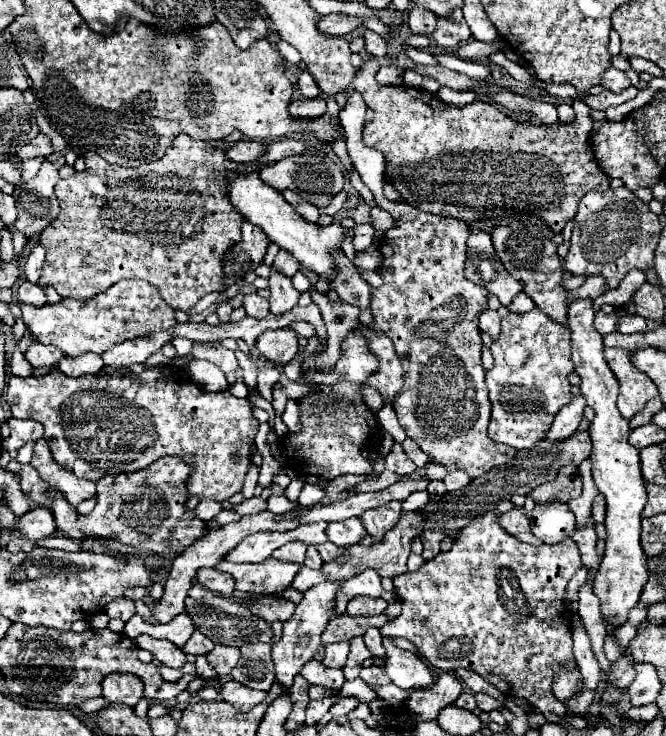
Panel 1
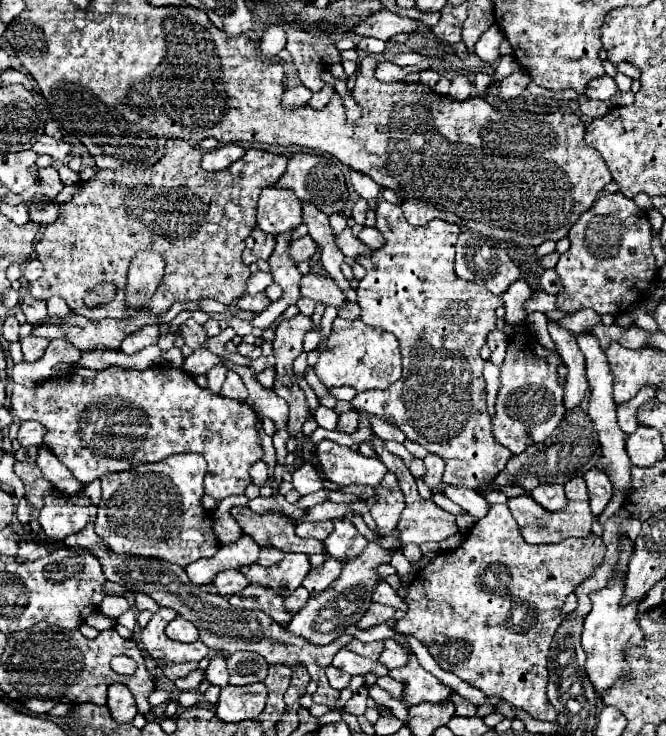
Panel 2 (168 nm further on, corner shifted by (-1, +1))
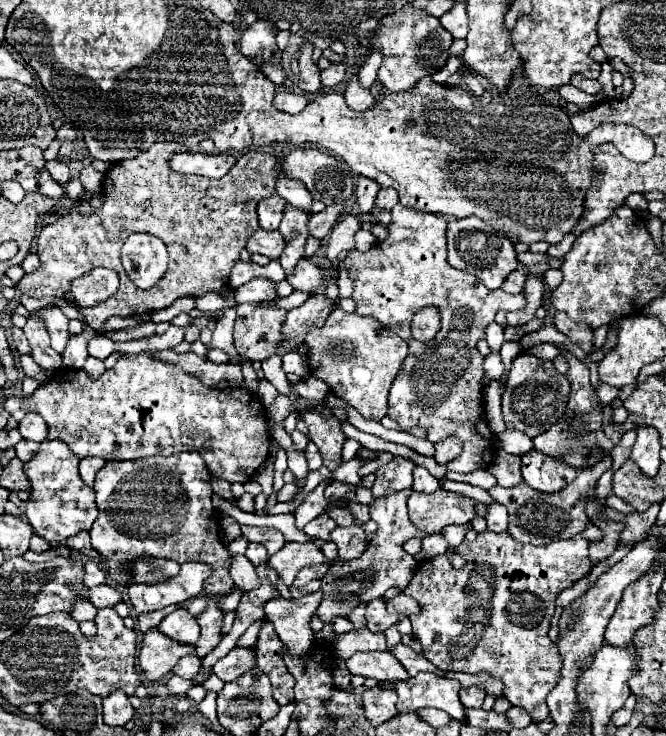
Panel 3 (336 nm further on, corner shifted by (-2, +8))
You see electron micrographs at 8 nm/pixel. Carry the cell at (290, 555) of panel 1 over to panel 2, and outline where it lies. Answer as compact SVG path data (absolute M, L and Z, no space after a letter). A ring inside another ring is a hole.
M262 547L260 549L260 559L258 559L258 565L264 565L264 567L270 567L270 565L274 565L274 563L278 563L280 559L284 557L284 553L282 551L278 551L278 549L274 549L274 547Z

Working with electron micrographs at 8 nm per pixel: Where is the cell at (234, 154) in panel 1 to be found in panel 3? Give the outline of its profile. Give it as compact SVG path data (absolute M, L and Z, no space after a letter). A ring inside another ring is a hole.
M185 152L173 156L173 170L185 174L203 174L208 178L222 178L235 164L236 158L232 155L201 154L201 152Z

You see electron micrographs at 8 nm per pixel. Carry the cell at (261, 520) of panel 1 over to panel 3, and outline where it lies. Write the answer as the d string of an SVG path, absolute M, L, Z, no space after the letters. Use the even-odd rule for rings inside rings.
M149 628L141 642L139 666L145 672L147 680L159 680L169 674L179 658L187 654L195 654L195 646L181 644L169 636L165 636L159 628Z

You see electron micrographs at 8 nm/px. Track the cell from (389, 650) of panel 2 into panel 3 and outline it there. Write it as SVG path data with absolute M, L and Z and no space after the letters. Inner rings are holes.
M397 644L391 648L391 652L395 654L395 658L403 664L403 668L409 672L409 676L415 676L417 672L435 672L435 674L441 674L439 668L435 668L425 656L419 656L415 654L409 646L405 644Z

